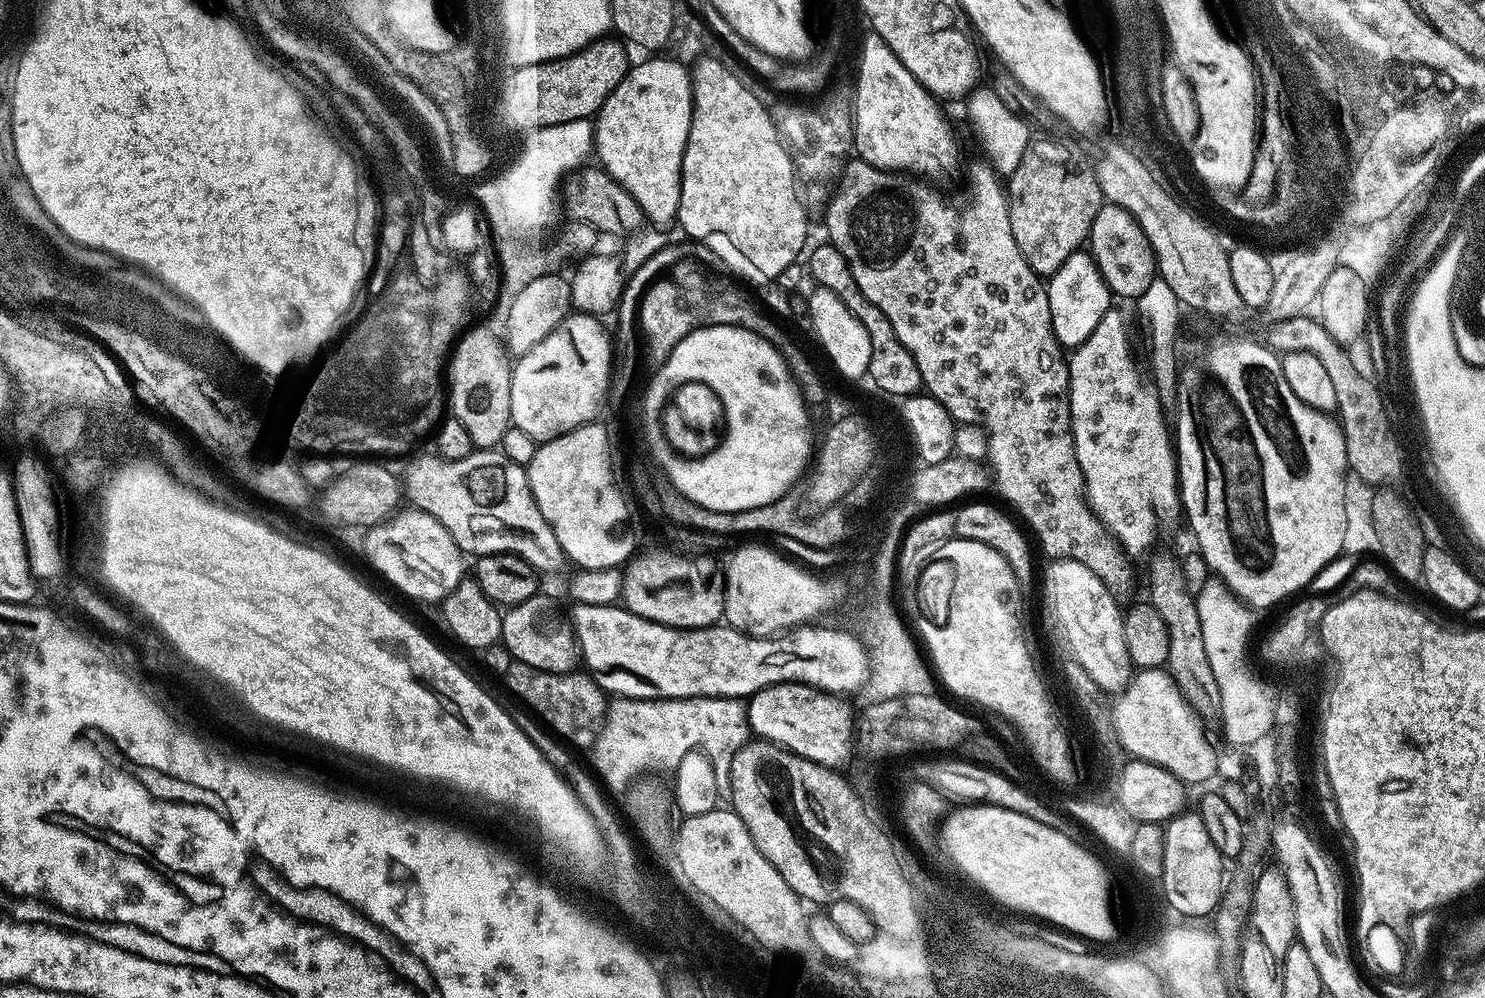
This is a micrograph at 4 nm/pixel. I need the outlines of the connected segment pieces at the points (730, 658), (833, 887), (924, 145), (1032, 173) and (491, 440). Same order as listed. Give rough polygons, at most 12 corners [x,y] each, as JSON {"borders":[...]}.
{"borders":[[[615,603],[570,612],[582,664],[631,700],[852,694],[865,647],[798,625],[671,628]],[[759,738],[730,808],[786,886],[889,937],[918,907],[835,768]],[[875,34],[860,52],[854,152],[925,181],[960,168],[937,97]],[[1033,139],[1007,177],[1014,242],[1041,278],[1106,203],[1078,145]],[[469,327],[446,368],[451,415],[473,445],[512,427],[505,341]]]}

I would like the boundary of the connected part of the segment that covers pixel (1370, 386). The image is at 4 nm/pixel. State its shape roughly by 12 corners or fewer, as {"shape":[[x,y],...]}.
{"shape":[[1301,314],[1291,347],[1330,373],[1351,475],[1384,486],[1405,471],[1375,379]]}

